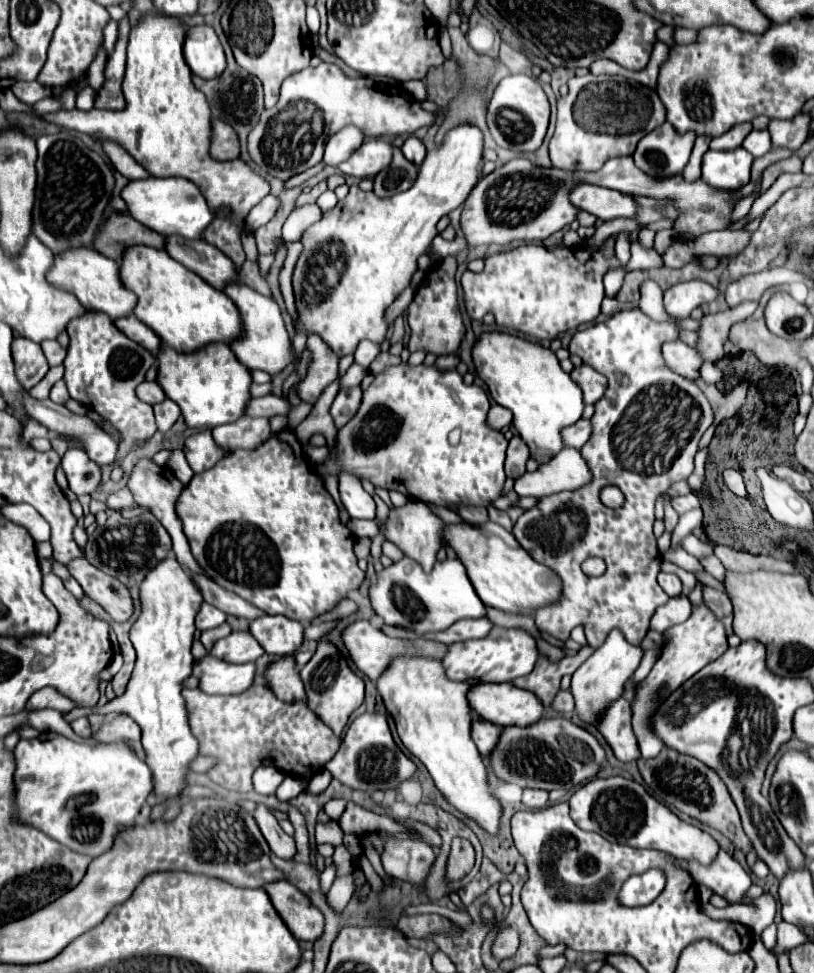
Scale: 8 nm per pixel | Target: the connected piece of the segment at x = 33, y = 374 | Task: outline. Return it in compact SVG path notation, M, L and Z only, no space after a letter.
M14 337L12 359L16 365L18 381L24 385L26 391L30 391L36 383L40 383L50 369L42 353L42 347L26 337Z

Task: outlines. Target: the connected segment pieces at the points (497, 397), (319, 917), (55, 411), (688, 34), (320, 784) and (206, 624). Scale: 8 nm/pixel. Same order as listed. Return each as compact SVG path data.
M506 333L482 335L472 349L472 357L478 375L488 385L494 401L512 411L512 423L528 445L532 459L536 459L538 465L548 463L564 449L562 429L582 419L584 397L578 383L562 371L550 349Z
M276 881L276 885L268 885L266 891L298 941L314 943L324 935L324 915L312 905L306 893L286 881Z
M28 393L24 397L24 409L30 417L40 421L50 431L78 439L88 457L98 465L112 465L116 461L118 443L106 431L102 431L92 419L74 415L64 405L56 405L50 399L32 399Z
M676 29L674 39L678 45L690 45L698 41L698 31L696 29Z
M321 769L316 772L313 777L310 779L310 783L306 791L314 794L322 793L330 784L332 776L330 772L326 769Z
M202 603L198 615L196 615L196 627L200 631L206 631L206 629L212 629L212 627L218 627L222 625L224 621L228 619L228 615L224 615L220 609L216 609L214 605L208 605L208 603Z

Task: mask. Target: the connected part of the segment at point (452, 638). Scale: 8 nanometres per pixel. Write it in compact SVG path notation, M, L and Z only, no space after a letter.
M488 617L464 619L464 621L456 621L456 625L446 629L444 633L432 633L432 637L428 637L428 639L436 639L436 641L444 641L446 645L452 645L456 641L482 639L492 631L492 627L494 625L492 625L492 621Z

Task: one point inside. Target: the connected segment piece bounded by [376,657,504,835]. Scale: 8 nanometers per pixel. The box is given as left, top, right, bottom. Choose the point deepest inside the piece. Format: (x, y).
(432, 716)

